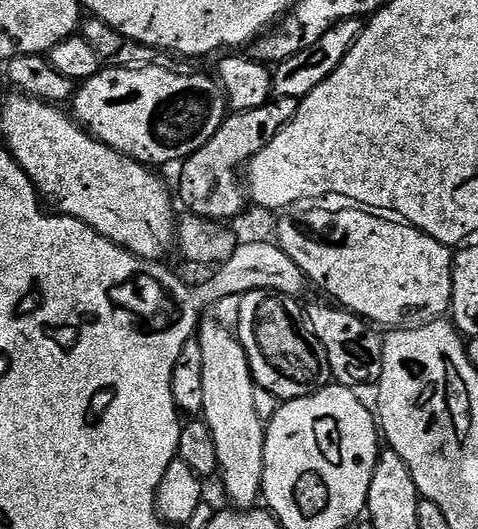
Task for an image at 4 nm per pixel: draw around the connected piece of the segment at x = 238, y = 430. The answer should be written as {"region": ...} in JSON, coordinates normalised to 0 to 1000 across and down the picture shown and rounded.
{"region":[[[446,607],[418,609],[416,643],[425,664],[425,798],[439,811],[456,864],[458,904],[494,960],[531,960],[548,938],[550,845],[556,798],[533,769],[533,722],[521,681],[502,645]]]}

